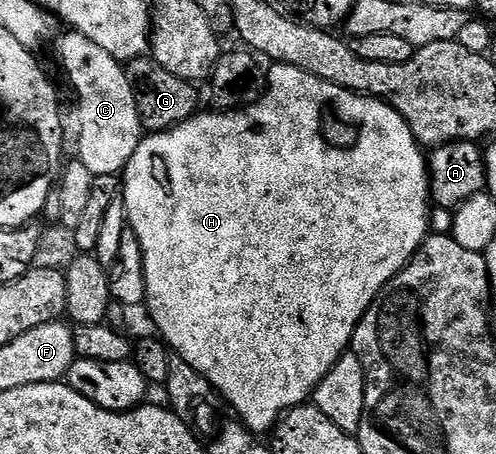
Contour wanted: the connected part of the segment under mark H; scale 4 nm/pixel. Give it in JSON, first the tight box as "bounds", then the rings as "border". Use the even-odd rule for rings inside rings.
{"bounds":[123,64,431,434],"border":[[[273,64],[267,72],[267,87],[264,96],[259,100],[254,100],[252,104],[245,105],[244,108],[236,110],[212,110],[213,112],[202,111],[200,114],[192,116],[187,122],[183,122],[174,128],[168,128],[166,132],[154,132],[146,135],[142,139],[141,145],[135,150],[134,156],[127,162],[123,171],[123,200],[125,196],[125,212],[129,215],[128,227],[133,231],[138,240],[141,241],[141,263],[145,273],[145,303],[144,307],[149,308],[149,316],[153,319],[153,324],[158,328],[160,339],[164,340],[166,345],[180,359],[187,361],[211,386],[221,395],[222,401],[234,408],[236,415],[251,429],[258,434],[272,433],[276,423],[285,413],[290,412],[293,408],[298,408],[300,404],[306,403],[312,397],[313,392],[323,382],[323,378],[335,366],[335,362],[340,356],[344,356],[347,349],[352,345],[353,335],[371,302],[409,264],[410,258],[421,249],[421,243],[426,236],[430,235],[429,228],[429,208],[431,209],[431,193],[429,191],[429,169],[427,167],[427,156],[423,151],[422,145],[417,143],[413,132],[409,128],[407,121],[400,116],[396,108],[386,104],[383,100],[377,100],[373,96],[360,96],[357,92],[352,92],[346,88],[335,86],[323,78],[315,78],[315,74],[307,74],[295,66],[286,64]]]}

